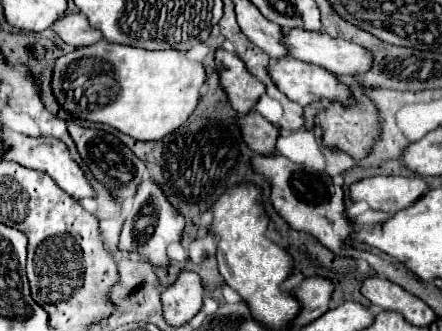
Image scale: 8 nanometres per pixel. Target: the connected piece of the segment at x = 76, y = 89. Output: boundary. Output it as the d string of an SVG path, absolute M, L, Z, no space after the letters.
M102 39L54 61L52 93L58 105L74 119L110 125L136 141L154 141L172 133L188 119L198 105L204 81L204 67L188 61L186 53L146 51Z

